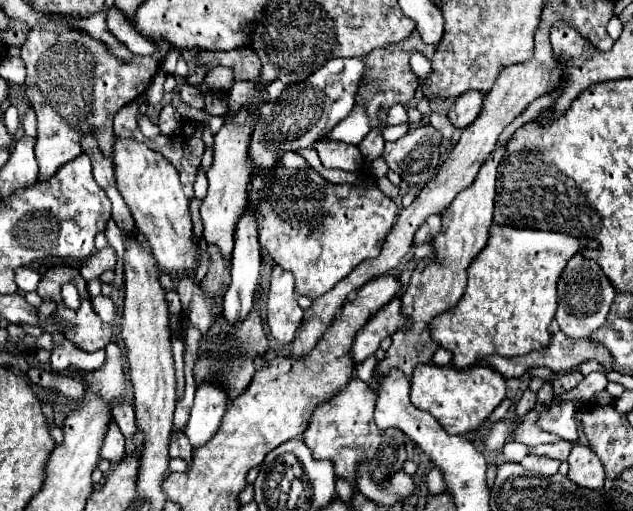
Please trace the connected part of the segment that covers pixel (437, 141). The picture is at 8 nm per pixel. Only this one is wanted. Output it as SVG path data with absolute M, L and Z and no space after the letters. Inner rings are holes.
M431 125L409 129L401 139L385 143L383 159L403 181L423 185L439 167L441 139L439 131Z

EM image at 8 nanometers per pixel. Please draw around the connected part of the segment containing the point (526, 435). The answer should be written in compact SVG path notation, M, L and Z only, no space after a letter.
M531 409L525 417L521 417L519 425L517 425L515 431L513 431L515 441L525 443L525 445L539 445L539 443L555 443L555 441L559 441L557 435L545 433L543 429L537 427L537 423L535 423L537 417L535 417L535 413L539 413L539 411Z

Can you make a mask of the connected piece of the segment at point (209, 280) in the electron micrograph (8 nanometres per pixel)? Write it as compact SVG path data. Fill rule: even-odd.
M209 247L209 273L207 277L203 279L203 291L209 291L209 293L217 293L217 291L225 291L229 287L229 281L231 281L231 275L229 275L229 265L227 261L219 255L219 251L215 247Z

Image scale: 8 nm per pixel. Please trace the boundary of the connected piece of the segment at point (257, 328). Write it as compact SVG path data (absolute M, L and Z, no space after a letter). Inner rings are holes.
M255 305L255 309L251 311L251 315L239 323L239 327L231 329L229 323L219 317L217 323L209 329L207 337L205 337L205 347L203 347L203 357L199 361L199 365L195 367L195 379L197 383L201 381L209 381L209 379L221 379L227 387L229 387L229 395L237 397L241 391L245 391L245 387L251 383L253 375L255 375L255 367L253 367L253 355L261 355L267 349L267 337L263 333L263 325L261 325L261 317L259 317L259 307Z

